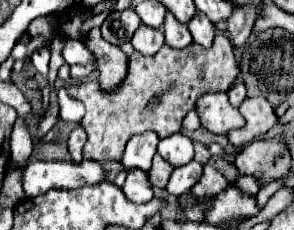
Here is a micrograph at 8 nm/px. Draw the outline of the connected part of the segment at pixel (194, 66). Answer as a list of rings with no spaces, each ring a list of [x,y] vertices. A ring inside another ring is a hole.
[[[217,34],[209,50],[199,44],[189,44],[181,50],[165,44],[153,56],[133,52],[127,58],[127,76],[115,90],[105,92],[99,82],[67,84],[67,94],[85,104],[85,116],[79,122],[87,132],[83,158],[95,162],[119,160],[123,156],[127,138],[135,134],[151,130],[159,138],[167,138],[179,132],[185,114],[195,108],[199,94],[205,94],[207,90],[227,92],[237,76],[239,66],[233,56],[233,44],[225,34]]]

